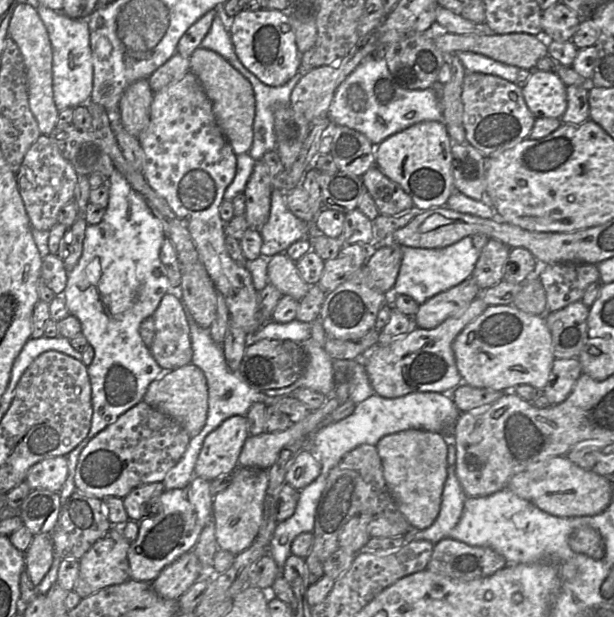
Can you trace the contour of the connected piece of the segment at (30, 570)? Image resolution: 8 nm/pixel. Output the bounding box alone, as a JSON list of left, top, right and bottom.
[25,533,54,586]

